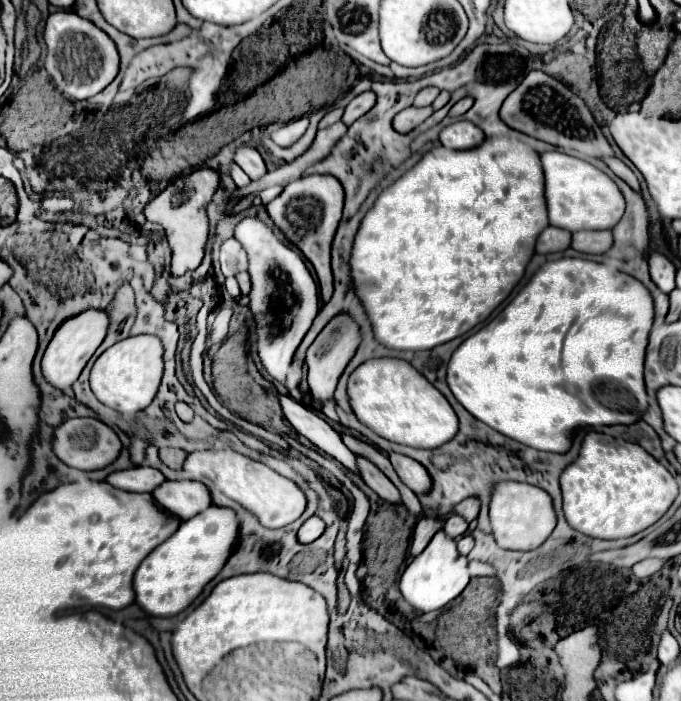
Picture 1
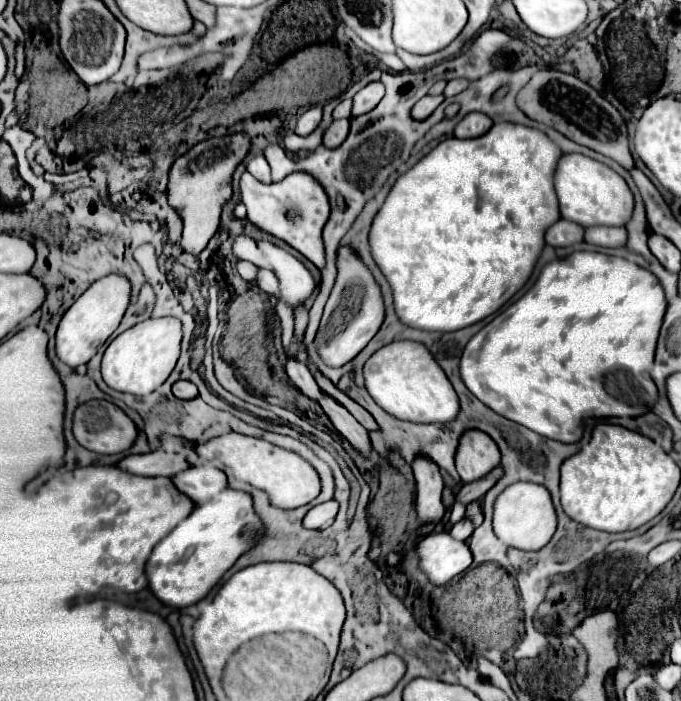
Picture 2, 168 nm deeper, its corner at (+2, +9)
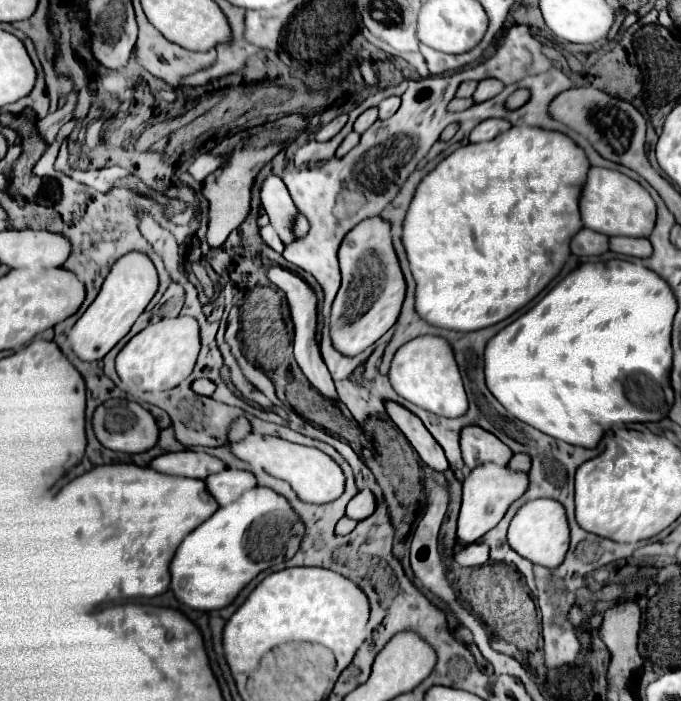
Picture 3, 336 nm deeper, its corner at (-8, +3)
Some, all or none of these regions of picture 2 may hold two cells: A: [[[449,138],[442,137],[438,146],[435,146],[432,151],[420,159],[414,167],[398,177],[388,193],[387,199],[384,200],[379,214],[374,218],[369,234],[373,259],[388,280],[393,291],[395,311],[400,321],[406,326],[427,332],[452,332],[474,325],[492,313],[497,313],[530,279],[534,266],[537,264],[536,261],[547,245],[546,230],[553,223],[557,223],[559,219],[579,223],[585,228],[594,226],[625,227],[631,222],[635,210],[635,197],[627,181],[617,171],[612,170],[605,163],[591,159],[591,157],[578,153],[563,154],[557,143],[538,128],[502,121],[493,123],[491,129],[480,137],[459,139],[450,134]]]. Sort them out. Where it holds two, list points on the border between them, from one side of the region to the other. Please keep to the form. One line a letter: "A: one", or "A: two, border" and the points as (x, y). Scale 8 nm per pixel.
A: two, border (562, 153), (557, 160), (553, 177), (561, 218)

